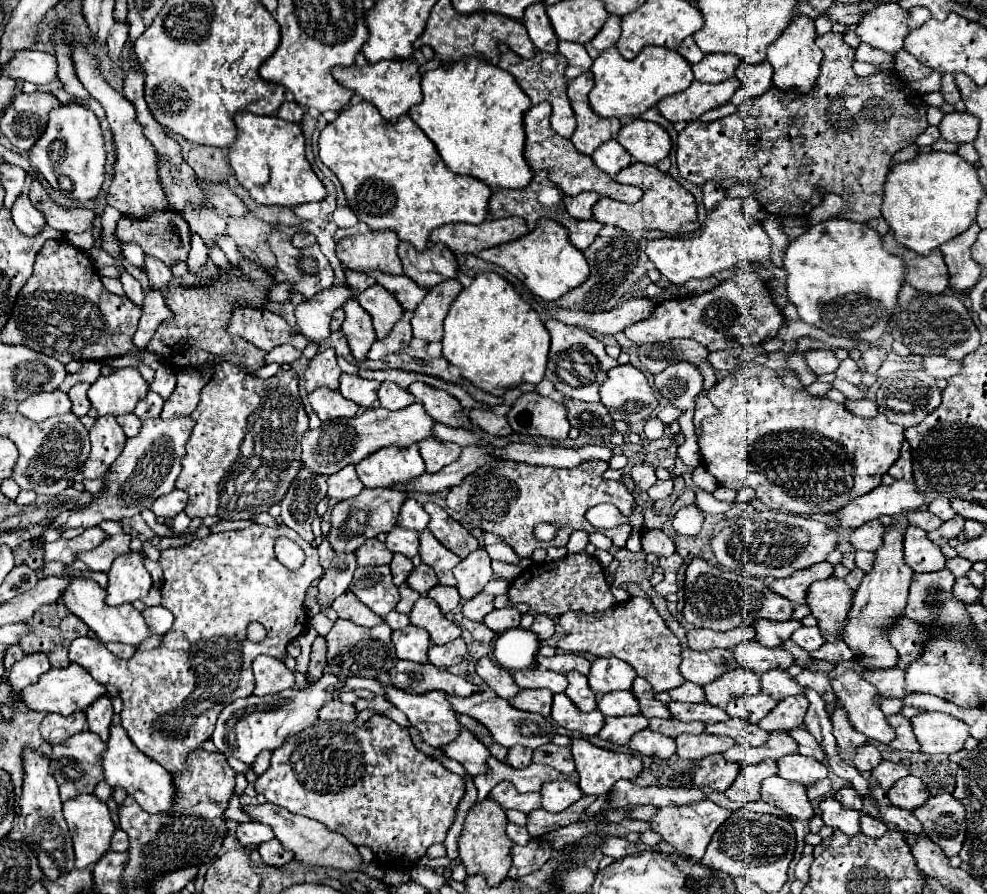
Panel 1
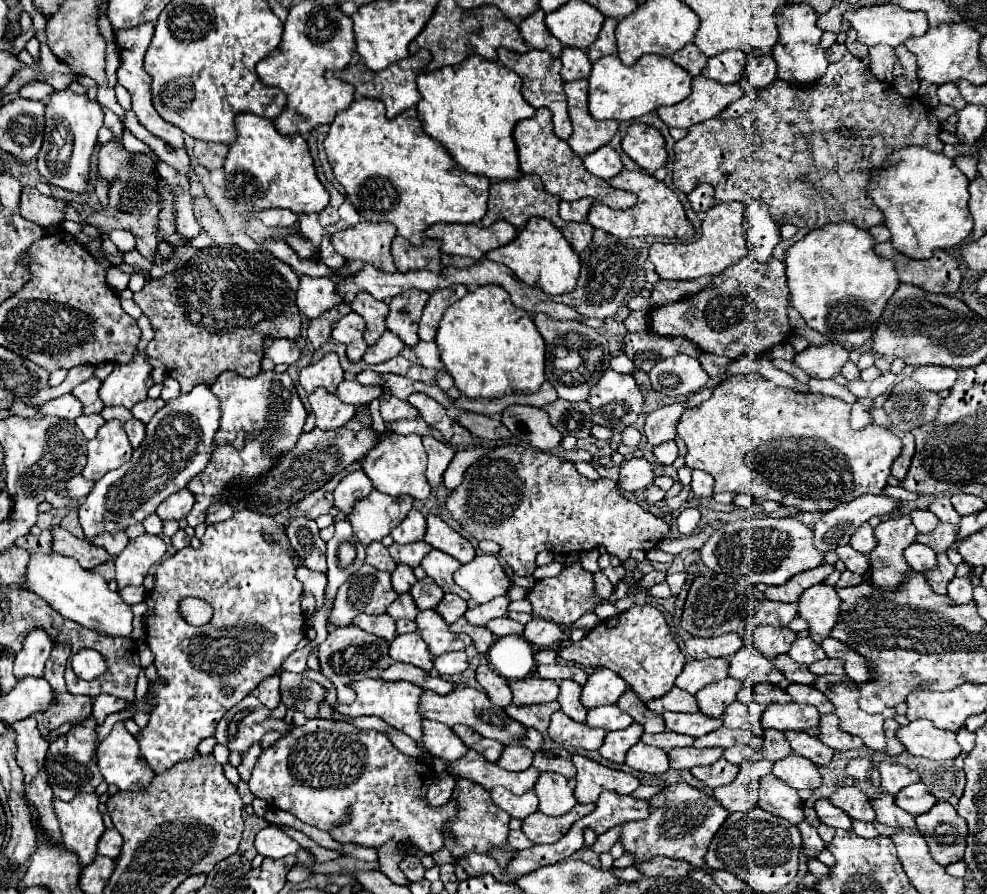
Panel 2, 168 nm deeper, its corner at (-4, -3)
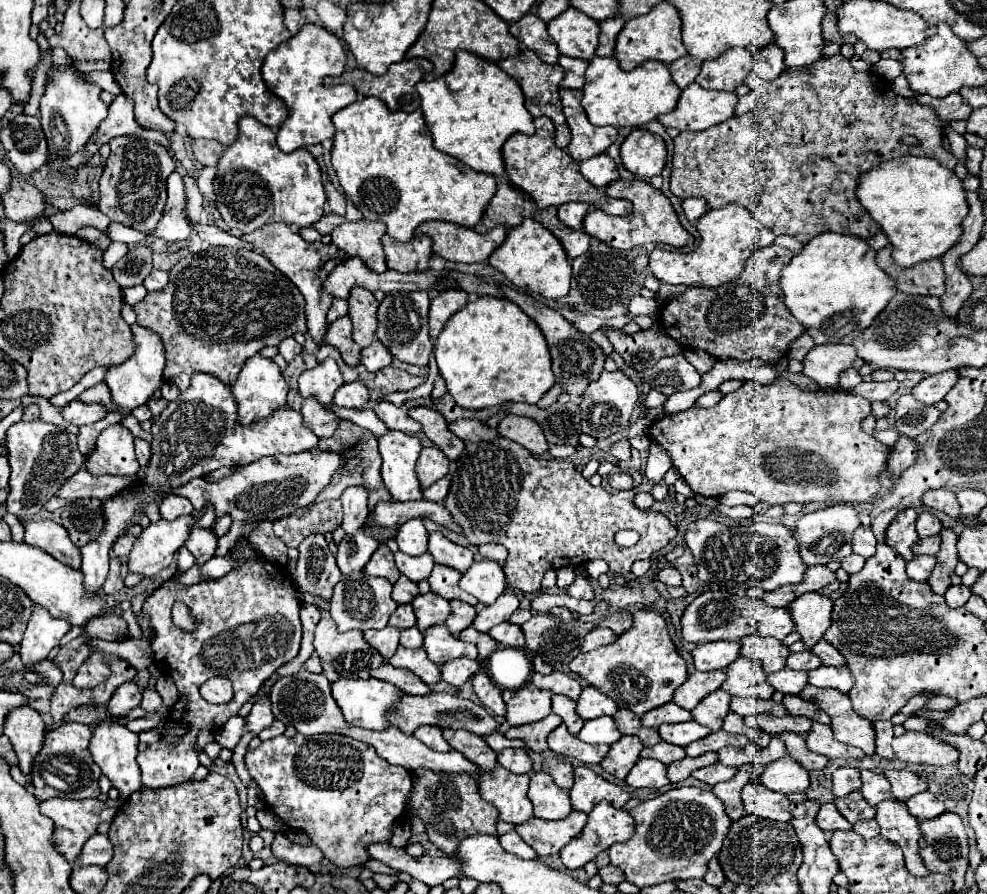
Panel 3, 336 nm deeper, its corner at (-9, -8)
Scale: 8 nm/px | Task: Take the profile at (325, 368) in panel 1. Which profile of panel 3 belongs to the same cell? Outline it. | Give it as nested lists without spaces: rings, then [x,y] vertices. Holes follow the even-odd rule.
[[[327,358],[321,364],[317,364],[315,368],[305,370],[299,376],[299,394],[303,398],[315,398],[321,404],[331,404],[335,390],[343,384],[345,384],[345,380],[343,380],[335,360]]]

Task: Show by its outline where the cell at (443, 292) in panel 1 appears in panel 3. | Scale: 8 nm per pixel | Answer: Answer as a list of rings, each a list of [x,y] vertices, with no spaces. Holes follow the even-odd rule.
[[[445,290],[431,298],[431,308],[429,308],[431,342],[437,340],[439,332],[447,324],[447,320],[467,304],[467,298],[469,298],[469,294],[463,290]]]

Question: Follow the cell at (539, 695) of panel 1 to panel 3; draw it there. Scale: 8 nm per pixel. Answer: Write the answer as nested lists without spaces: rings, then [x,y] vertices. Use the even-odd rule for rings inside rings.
[[[549,714],[547,718],[539,720],[539,722],[531,722],[531,724],[525,724],[525,726],[519,726],[519,728],[509,728],[505,738],[509,740],[523,740],[527,750],[531,752],[545,752],[547,750],[547,736],[555,730],[555,726],[559,726],[561,720],[559,716],[555,714]]]

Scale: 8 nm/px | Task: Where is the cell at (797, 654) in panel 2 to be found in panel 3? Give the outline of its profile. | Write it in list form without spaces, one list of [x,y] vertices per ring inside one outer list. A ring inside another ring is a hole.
[[[805,650],[801,654],[789,654],[785,666],[791,668],[791,670],[805,670],[805,672],[809,672],[809,670],[819,668],[821,666],[821,660],[813,652]]]

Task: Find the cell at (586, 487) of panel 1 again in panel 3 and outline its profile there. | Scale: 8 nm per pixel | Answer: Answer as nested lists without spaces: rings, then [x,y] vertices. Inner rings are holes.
[[[495,438],[491,442],[465,442],[465,450],[457,460],[457,470],[451,474],[451,488],[445,498],[445,508],[451,512],[453,520],[463,528],[469,544],[499,542],[509,550],[503,572],[507,586],[519,592],[537,592],[541,578],[547,570],[561,566],[581,566],[593,558],[601,558],[609,564],[609,572],[617,576],[627,576],[635,560],[651,558],[669,540],[675,538],[677,528],[667,520],[665,514],[653,510],[639,510],[633,506],[633,490],[607,492],[603,486],[591,486],[581,472],[567,460],[545,460],[527,452],[523,446],[507,440]],[[617,530],[635,530],[641,538],[631,548],[621,548],[615,542]]]

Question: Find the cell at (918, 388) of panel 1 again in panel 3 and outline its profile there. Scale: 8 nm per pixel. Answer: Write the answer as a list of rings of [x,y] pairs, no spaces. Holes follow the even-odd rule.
[[[905,394],[897,400],[895,406],[895,430],[903,436],[915,438],[921,432],[929,430],[939,414],[941,412],[935,406],[919,404],[911,394]]]

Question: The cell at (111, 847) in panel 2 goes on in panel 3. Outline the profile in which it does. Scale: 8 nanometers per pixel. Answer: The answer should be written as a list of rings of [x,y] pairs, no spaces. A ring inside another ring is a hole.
[[[105,834],[91,836],[85,842],[81,856],[77,858],[77,866],[105,866],[111,860],[111,852],[113,852],[113,848]]]

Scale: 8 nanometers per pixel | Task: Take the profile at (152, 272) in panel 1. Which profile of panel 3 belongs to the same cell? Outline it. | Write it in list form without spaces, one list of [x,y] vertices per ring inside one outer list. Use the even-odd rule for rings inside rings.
[[[117,136],[109,140],[109,146],[111,154],[99,180],[99,210],[113,222],[119,222],[127,228],[151,232],[163,214],[163,206],[167,200],[165,184],[167,176],[175,170],[175,160],[165,146],[151,140],[141,140],[141,144],[133,144],[131,136]]]

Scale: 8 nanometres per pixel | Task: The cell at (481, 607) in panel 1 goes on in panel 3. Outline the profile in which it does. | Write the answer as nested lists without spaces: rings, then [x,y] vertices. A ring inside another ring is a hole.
[[[501,594],[497,598],[495,604],[491,606],[485,606],[479,610],[477,618],[473,620],[473,626],[479,630],[479,632],[489,632],[493,626],[501,624],[501,622],[507,622],[509,616],[519,608],[519,598],[515,594]]]

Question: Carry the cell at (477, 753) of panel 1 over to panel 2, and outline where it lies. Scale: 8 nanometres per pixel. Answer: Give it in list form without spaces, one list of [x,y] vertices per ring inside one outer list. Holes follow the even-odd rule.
[[[424,721],[422,743],[432,755],[446,759],[448,763],[454,763],[468,753],[468,747],[462,743],[462,739],[458,739],[458,735],[450,727],[438,721]]]

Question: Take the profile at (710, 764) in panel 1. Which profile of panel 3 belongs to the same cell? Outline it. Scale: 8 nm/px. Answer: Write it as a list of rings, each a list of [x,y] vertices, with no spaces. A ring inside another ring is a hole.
[[[717,762],[717,764],[711,764],[711,766],[705,766],[705,768],[695,770],[691,776],[697,778],[697,780],[701,780],[701,782],[705,782],[705,784],[709,784],[709,786],[715,786],[715,784],[719,784],[719,782],[731,780],[731,776],[733,776],[735,772],[737,772],[737,768],[725,766],[725,764]]]

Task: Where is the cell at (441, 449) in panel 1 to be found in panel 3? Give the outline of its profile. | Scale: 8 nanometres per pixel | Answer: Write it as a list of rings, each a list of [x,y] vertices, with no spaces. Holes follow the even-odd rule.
[[[435,446],[423,448],[421,450],[421,456],[417,460],[415,472],[417,472],[417,478],[419,478],[421,488],[427,488],[433,482],[437,482],[437,480],[441,480],[443,476],[449,474],[449,460]]]

